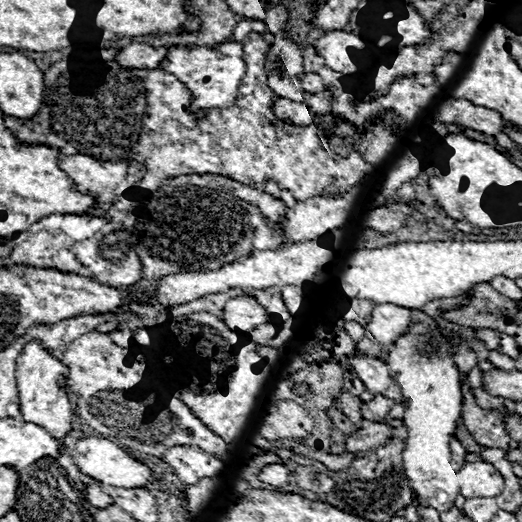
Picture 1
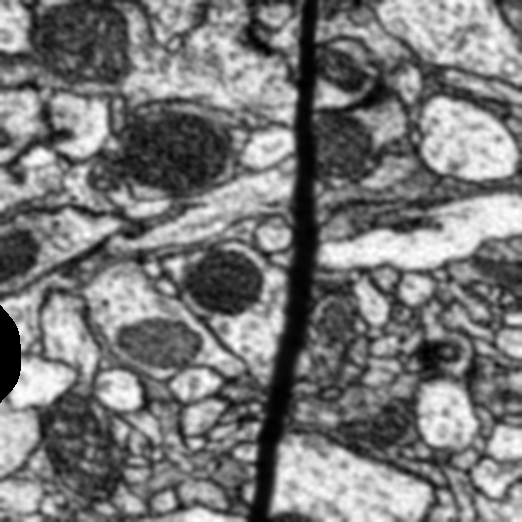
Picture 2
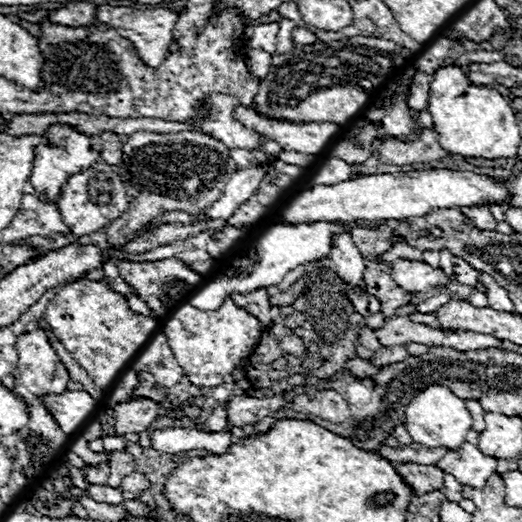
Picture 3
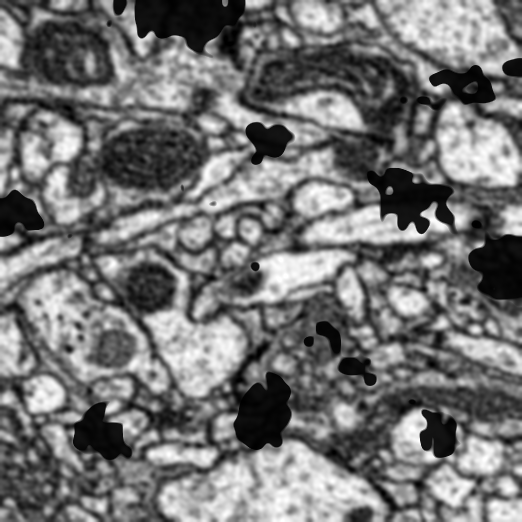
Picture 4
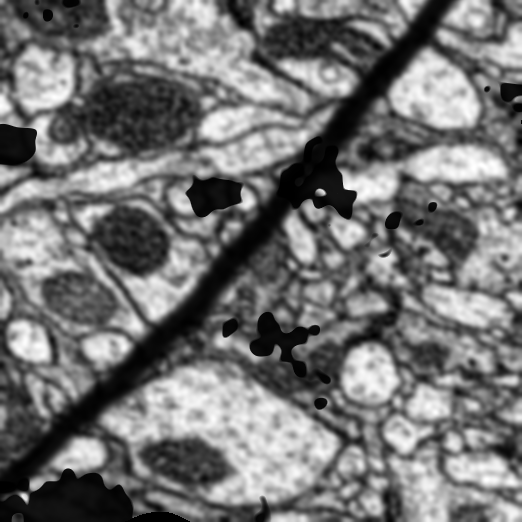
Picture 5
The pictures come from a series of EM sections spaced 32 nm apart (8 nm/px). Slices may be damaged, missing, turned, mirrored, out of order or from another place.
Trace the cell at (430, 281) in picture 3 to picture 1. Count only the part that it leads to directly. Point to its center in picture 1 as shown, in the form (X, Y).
(391, 320)

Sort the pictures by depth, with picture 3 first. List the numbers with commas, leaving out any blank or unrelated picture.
3, 4, 5, 2, 1

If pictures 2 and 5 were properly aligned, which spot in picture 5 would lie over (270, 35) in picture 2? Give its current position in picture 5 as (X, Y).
(248, 6)

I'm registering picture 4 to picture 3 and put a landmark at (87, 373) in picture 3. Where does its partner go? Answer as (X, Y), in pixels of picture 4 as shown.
(53, 356)

